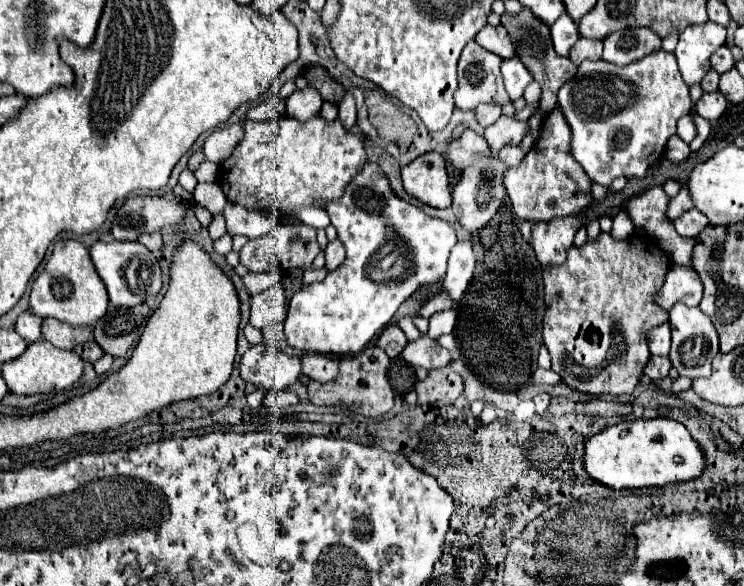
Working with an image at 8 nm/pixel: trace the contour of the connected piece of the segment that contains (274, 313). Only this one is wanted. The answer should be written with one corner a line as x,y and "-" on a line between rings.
276,284
260,294
254,294
250,304
252,304
250,324
258,330
286,318
286,296
284,296
284,290
280,284

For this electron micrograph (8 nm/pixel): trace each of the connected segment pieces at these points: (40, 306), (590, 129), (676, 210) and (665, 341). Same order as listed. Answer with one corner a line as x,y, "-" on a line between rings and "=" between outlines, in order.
58,240
42,274
30,292
30,310
40,318
56,318
76,328
94,326
108,310
108,292
90,260
88,248
78,240
=
664,48
654,50
654,54
628,64
616,66
606,60
598,62
582,62
578,66
576,78
570,84
562,86
558,92
558,106
562,108
574,136
572,136
572,154
582,164
586,174
602,186
610,186
614,178
642,178
646,170
664,156
666,142
670,136
676,134
678,118
690,112
690,94
688,88
678,72
674,54
666,52
=
684,186
682,192
680,192
676,198
670,200
668,216
670,216
670,220
676,220
676,218
680,218
684,212
688,212
690,208
694,208
694,200
692,200
692,196
690,196
688,186
=
662,324
648,332
648,346
654,356
668,356
670,350
670,324

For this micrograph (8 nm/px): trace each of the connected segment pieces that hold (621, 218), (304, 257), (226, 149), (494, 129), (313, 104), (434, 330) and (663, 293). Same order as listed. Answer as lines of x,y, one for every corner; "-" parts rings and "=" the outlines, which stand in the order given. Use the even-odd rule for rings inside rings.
620,210
616,216
614,216
614,226
612,226
612,236
616,238
616,240
622,240
622,238
628,238
628,236
632,236
632,232
634,232
634,222
630,220
630,216
624,212
624,210
=
276,224
276,228
258,240
248,240
248,244
240,250
240,264
248,268
248,272
268,272
268,270
304,270
314,262
314,258
320,254
318,242
316,242
316,230
306,224
=
232,124
224,130
216,130
206,138
204,144
204,154
206,160
214,162
214,164
222,164
222,160
226,160
226,156
230,156
230,152
236,148
238,138
242,138
242,126
240,124
=
500,116
492,126
484,130
486,142
492,146
494,152
498,152
506,144
518,144
526,132
526,124
518,122
516,118
=
308,86
304,90
294,90
286,98
286,114
298,120
308,120
310,116
316,116
320,108
322,108
322,96
314,86
=
442,312
440,318
430,320
430,332
426,336
428,338
438,338
442,334
448,334
448,332
452,332
454,324
456,324
456,316
450,316
448,312
=
672,264
666,282
658,292
656,304
660,304
664,310
670,310
676,302
682,302
686,306
698,306
702,300
702,290
702,280
692,268

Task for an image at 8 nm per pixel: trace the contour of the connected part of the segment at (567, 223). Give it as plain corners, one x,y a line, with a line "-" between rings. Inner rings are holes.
568,216
552,218
550,222
536,222
530,234
530,246
542,266
562,264
566,260
568,248
574,246
574,236
578,228
586,226
586,218

